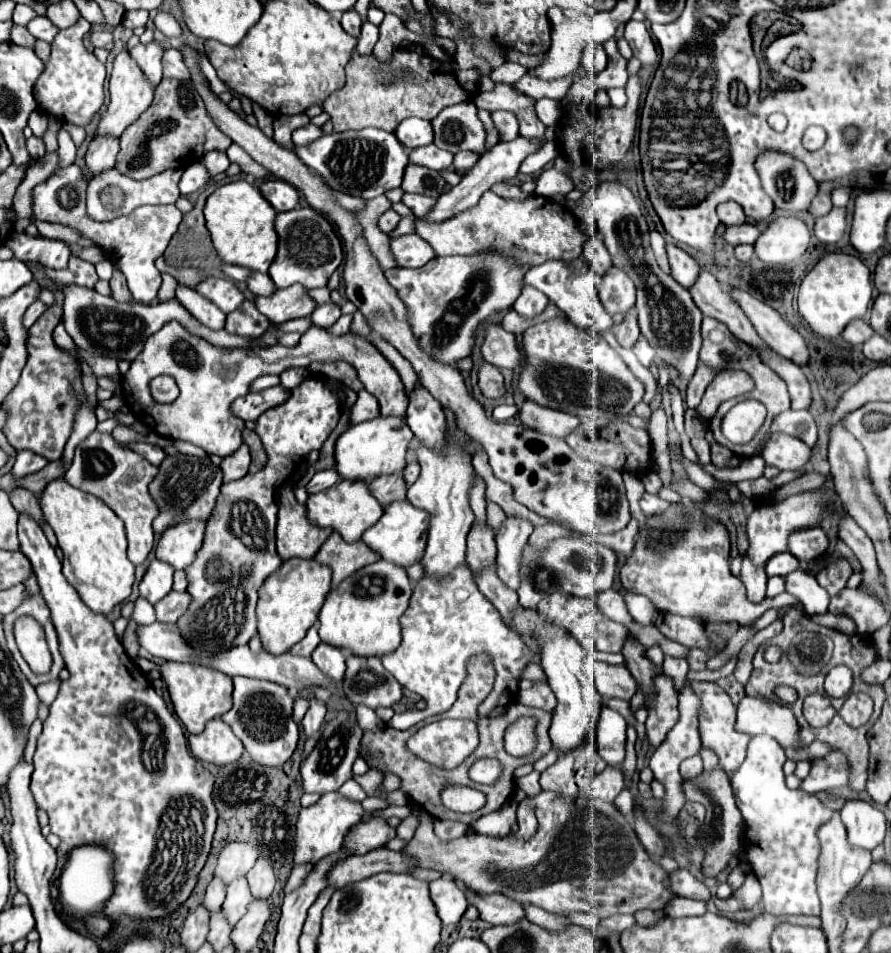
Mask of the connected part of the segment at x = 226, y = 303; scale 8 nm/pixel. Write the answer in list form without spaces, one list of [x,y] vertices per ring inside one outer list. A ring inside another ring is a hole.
[[[208,277],[202,283],[198,283],[198,287],[194,291],[200,293],[210,303],[214,303],[216,307],[220,307],[224,313],[234,311],[244,301],[244,295],[236,289],[236,285],[226,279]]]

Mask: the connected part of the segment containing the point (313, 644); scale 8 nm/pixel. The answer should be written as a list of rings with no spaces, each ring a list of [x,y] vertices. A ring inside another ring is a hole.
[[[316,621],[310,629],[308,629],[308,633],[306,633],[306,637],[300,641],[300,643],[296,643],[294,647],[292,647],[292,651],[296,651],[296,655],[312,655],[312,651],[320,645],[320,635],[318,635],[318,627],[320,627],[320,623]]]

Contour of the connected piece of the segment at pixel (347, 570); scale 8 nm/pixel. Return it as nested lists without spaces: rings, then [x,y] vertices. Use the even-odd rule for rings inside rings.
[[[332,533],[326,541],[324,547],[320,547],[318,557],[320,563],[330,565],[332,567],[332,587],[336,587],[342,579],[346,579],[348,575],[352,575],[356,569],[366,567],[368,563],[374,563],[380,559],[380,555],[376,555],[376,551],[372,551],[370,547],[366,547],[362,541],[354,541],[354,543],[346,543],[340,533]]]

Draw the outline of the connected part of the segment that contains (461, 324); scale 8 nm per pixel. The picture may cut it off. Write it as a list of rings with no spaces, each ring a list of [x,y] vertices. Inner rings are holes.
[[[448,255],[448,257],[434,257],[420,269],[402,269],[394,267],[384,271],[388,283],[398,291],[398,297],[406,303],[410,311],[410,323],[414,329],[414,335],[418,337],[424,351],[428,351],[434,359],[440,359],[442,363],[454,365],[458,359],[468,357],[474,345],[474,333],[476,327],[490,317],[496,311],[506,311],[512,307],[516,297],[520,295],[520,267],[512,267],[506,259],[500,259],[500,255]]]

